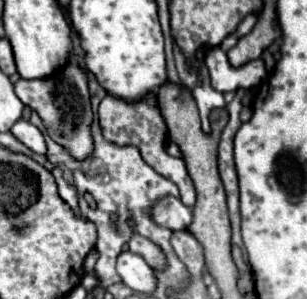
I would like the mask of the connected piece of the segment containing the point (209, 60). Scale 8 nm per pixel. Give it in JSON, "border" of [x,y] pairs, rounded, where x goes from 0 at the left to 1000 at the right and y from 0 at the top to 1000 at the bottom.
{"border":[[[700,154],[674,174],[668,221],[681,227],[694,294],[707,294],[720,308],[752,308],[752,301],[779,301],[779,294],[811,301],[824,288],[844,288],[850,268],[870,254],[863,207],[850,194],[805,207],[785,227],[759,227],[739,201],[739,181],[713,154]]]}

